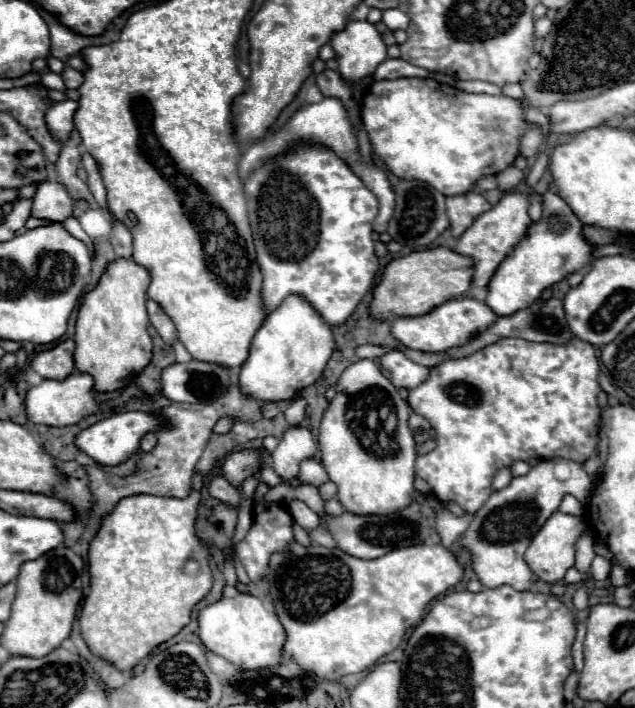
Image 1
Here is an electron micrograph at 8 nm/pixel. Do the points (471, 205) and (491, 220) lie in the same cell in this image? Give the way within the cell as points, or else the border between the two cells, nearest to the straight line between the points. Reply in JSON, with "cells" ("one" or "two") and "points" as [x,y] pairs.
{"cells":"two","points":[[454,239],[463,235],[464,231],[471,227],[472,223],[482,213],[491,210],[493,203]]}

